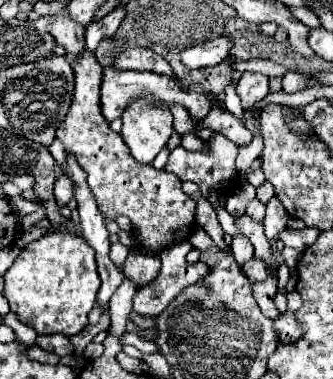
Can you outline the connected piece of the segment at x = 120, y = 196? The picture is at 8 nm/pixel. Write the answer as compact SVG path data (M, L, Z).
M89 49L79 53L73 59L73 73L73 103L57 129L57 137L65 145L65 151L71 153L87 171L87 183L99 203L101 213L107 219L117 219L117 215L131 219L135 251L139 253L159 255L175 241L187 239L195 223L195 201L183 193L179 177L167 171L155 171L153 165L139 165L131 157L121 135L109 129L109 123L103 119L99 107L103 65L97 61L95 53Z

